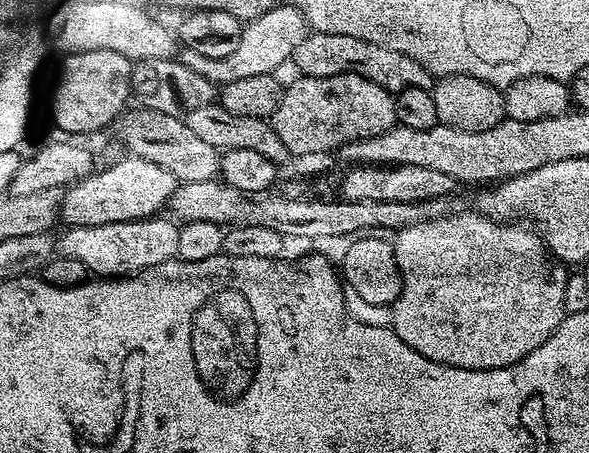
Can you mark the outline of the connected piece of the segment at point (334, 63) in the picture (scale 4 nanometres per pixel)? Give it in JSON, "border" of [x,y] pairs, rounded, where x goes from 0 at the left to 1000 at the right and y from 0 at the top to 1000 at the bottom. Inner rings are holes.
{"border":[[[525,73],[503,110],[496,130],[497,143],[513,152],[521,172],[555,172],[579,163],[618,168],[618,177],[632,177],[632,185],[645,185],[657,203],[674,212],[691,194],[720,194],[735,201],[740,179],[713,132],[699,132],[699,124],[686,124],[686,115],[672,115],[672,106],[652,106],[652,97],[632,97],[625,88],[611,88],[604,79],[577,79],[576,75]]]}

